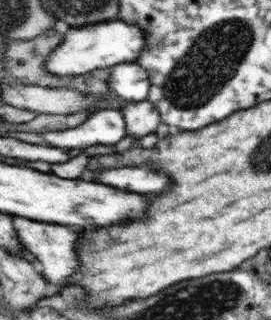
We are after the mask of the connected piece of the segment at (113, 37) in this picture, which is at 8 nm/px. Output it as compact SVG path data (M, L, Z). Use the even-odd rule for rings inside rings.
M120 19L72 26L63 35L63 40L47 55L43 68L58 77L84 75L94 69L137 61L144 44L143 31L137 25L130 25Z

